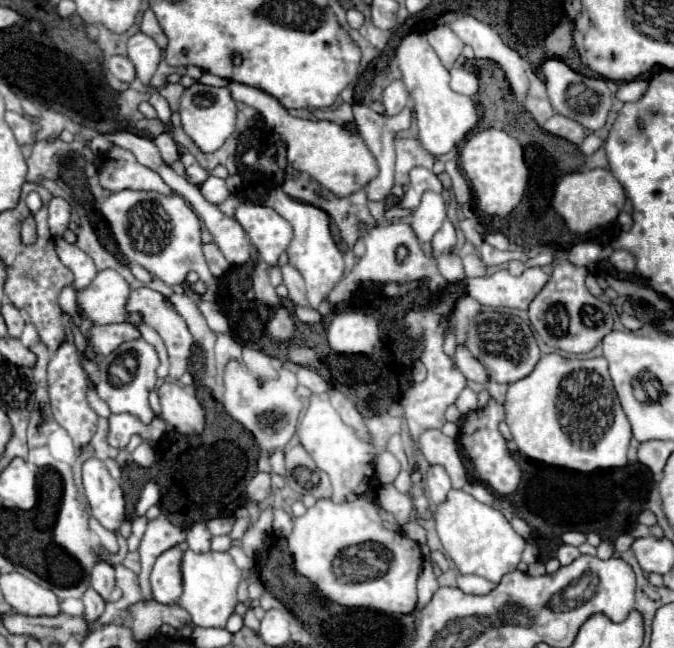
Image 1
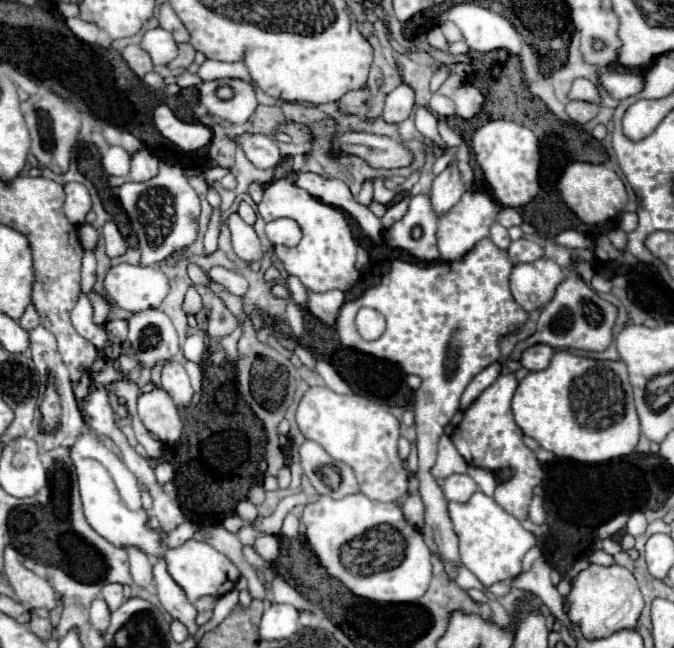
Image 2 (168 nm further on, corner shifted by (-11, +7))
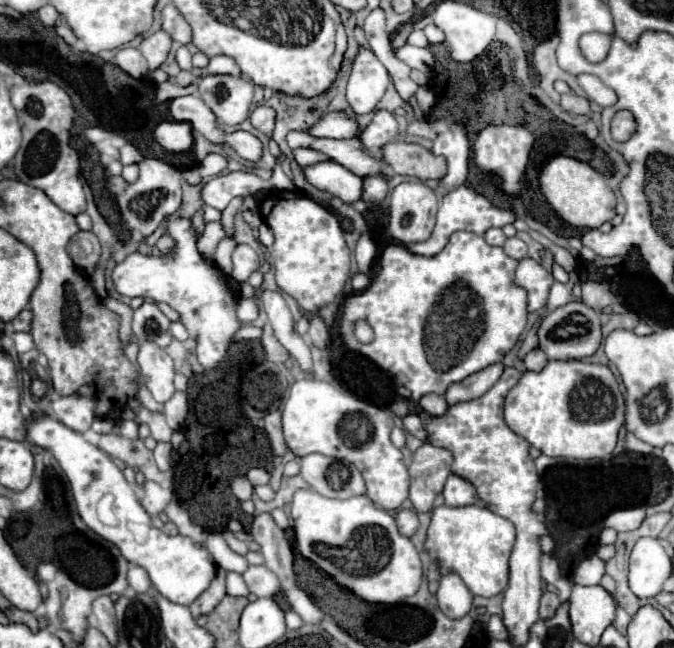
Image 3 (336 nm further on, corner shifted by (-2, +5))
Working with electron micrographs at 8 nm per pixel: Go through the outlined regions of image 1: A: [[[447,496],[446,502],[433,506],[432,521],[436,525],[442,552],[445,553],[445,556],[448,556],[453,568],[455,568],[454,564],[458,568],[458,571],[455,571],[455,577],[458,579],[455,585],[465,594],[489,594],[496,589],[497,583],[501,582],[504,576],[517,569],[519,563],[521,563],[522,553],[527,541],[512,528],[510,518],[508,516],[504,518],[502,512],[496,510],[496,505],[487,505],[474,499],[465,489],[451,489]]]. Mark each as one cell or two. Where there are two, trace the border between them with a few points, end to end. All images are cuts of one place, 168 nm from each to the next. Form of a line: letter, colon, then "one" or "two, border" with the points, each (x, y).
A: two, border (456, 574), (475, 574), (496, 583)

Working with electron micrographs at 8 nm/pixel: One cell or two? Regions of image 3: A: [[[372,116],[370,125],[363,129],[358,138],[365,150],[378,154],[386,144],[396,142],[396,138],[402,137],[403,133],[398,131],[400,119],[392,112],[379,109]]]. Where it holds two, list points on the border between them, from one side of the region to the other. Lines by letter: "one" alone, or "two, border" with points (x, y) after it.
A: one

